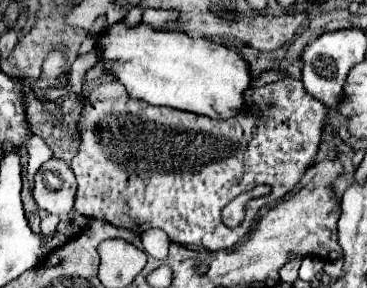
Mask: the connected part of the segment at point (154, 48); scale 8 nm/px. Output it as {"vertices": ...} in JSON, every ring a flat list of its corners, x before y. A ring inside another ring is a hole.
{"vertices":[[118,21,100,35,98,47,102,53,100,63,104,63,114,79,128,89,130,97,148,101,150,105,166,105,180,111,206,115,210,119,230,119,244,109,244,91,250,87,250,67,242,55,222,43,214,43,210,39,192,39,178,31,154,31,144,23,126,27,122,21]]}

